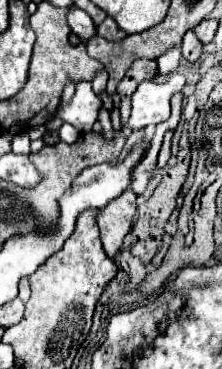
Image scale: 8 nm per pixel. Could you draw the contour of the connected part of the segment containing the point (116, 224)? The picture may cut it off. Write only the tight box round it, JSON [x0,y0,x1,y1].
[95,189,137,259]

